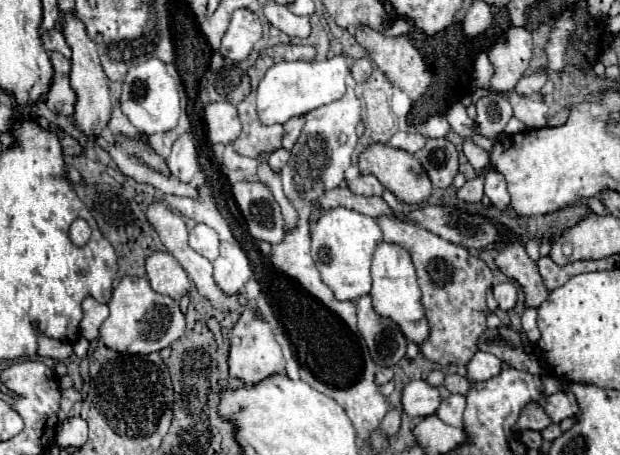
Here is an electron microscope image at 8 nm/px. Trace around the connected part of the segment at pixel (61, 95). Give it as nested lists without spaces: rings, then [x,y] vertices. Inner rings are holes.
[[[51,53],[51,63],[53,63],[53,69],[55,69],[55,77],[53,77],[49,93],[45,95],[45,105],[49,109],[53,109],[57,115],[73,117],[77,93],[69,85],[71,61],[65,59],[61,53]]]

